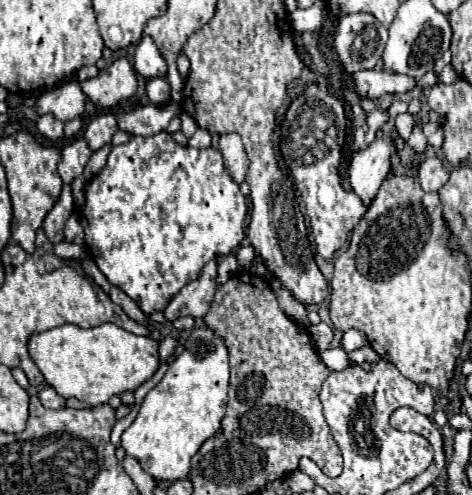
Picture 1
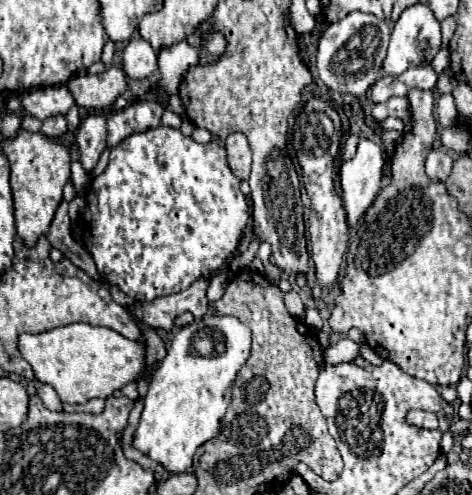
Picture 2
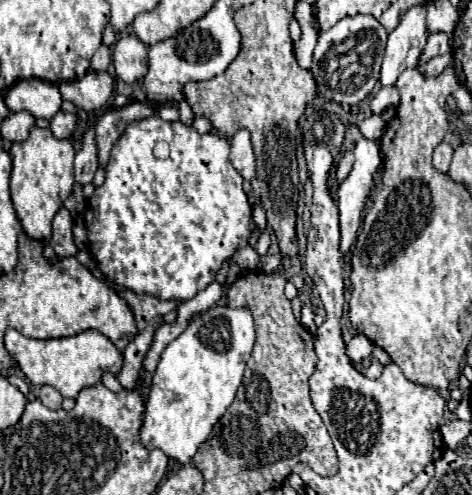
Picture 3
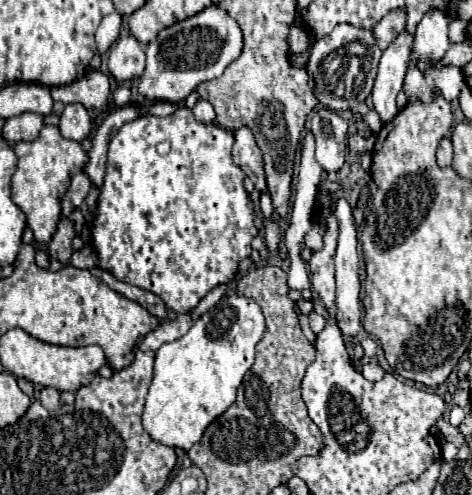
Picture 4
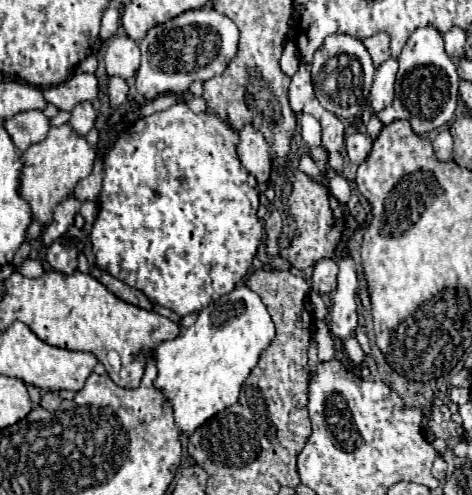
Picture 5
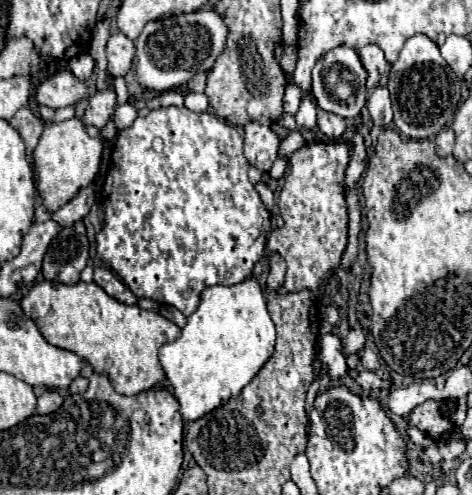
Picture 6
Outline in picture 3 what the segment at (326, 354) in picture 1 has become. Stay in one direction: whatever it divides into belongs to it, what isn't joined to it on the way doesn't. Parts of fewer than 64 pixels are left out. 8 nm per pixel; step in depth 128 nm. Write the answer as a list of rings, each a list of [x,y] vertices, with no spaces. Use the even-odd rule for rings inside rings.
[[[358,334],[346,344],[346,354],[352,362],[362,362],[372,354],[372,342],[364,334]]]

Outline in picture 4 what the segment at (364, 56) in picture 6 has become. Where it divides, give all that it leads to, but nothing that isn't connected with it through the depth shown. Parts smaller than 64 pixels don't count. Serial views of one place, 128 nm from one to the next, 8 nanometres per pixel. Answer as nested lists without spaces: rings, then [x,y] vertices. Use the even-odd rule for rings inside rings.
[[[394,10],[390,14],[386,14],[376,26],[374,26],[374,36],[376,36],[376,44],[380,50],[388,48],[388,44],[392,44],[392,40],[404,30],[406,24],[406,16],[402,10]]]

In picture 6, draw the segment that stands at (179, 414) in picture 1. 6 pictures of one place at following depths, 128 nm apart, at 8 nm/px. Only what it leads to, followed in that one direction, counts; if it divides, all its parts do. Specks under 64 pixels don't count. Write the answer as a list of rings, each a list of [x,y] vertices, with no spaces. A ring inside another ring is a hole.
[[[254,278],[234,286],[206,288],[200,294],[198,310],[188,316],[180,338],[160,348],[160,364],[180,402],[182,416],[198,420],[238,396],[270,360],[274,338],[276,330],[266,308],[264,288]]]

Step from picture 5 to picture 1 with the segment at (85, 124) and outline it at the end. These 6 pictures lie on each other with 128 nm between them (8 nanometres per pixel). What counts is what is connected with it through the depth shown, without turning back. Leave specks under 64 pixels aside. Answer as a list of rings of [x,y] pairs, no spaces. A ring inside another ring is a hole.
[[[40,116],[38,118],[38,122],[36,122],[36,128],[38,128],[38,132],[42,134],[42,136],[46,136],[46,138],[50,138],[50,140],[58,140],[58,138],[62,138],[62,128],[64,128],[64,122],[60,122],[60,120],[56,120],[54,116]]]

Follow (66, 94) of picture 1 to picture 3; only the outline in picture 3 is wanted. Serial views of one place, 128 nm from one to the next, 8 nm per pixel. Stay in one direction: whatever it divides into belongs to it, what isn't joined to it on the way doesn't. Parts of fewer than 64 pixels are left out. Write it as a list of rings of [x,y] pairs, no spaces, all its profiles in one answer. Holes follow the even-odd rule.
[[[32,78],[14,84],[4,96],[4,102],[12,112],[28,110],[36,118],[52,118],[60,110],[62,98],[58,86]]]

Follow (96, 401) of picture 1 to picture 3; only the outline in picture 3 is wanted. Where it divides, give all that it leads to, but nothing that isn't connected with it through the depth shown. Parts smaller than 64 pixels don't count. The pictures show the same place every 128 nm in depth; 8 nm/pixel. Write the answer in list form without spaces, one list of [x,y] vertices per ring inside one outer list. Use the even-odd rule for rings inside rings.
[[[10,328],[4,334],[4,346],[12,360],[18,364],[18,368],[24,372],[24,376],[30,380],[30,384],[54,386],[66,398],[76,398],[82,388],[100,382],[104,372],[118,374],[122,368],[122,352],[118,352],[104,334],[94,330],[70,338],[32,340]]]

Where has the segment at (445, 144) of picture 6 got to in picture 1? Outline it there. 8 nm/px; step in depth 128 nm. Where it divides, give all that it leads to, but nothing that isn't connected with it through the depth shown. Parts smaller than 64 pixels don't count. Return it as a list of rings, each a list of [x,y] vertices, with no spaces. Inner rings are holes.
[[[438,156],[424,158],[420,164],[420,170],[418,170],[420,184],[426,192],[438,192],[446,184],[448,176],[450,176],[450,170]]]

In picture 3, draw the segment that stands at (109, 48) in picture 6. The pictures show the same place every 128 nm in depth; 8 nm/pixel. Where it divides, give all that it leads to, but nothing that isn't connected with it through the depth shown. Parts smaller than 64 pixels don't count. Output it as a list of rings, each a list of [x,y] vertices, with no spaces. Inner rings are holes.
[[[134,34],[124,36],[114,46],[114,68],[116,76],[128,84],[142,80],[148,72],[148,52],[144,42],[140,42]]]

